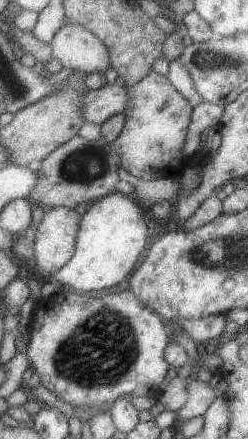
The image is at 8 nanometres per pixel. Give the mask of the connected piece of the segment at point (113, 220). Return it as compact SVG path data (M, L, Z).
M116 191L91 204L88 211L80 216L72 257L50 278L62 288L84 294L98 294L101 289L110 289L135 271L136 261L146 247L146 225L149 218L148 213L132 196Z

